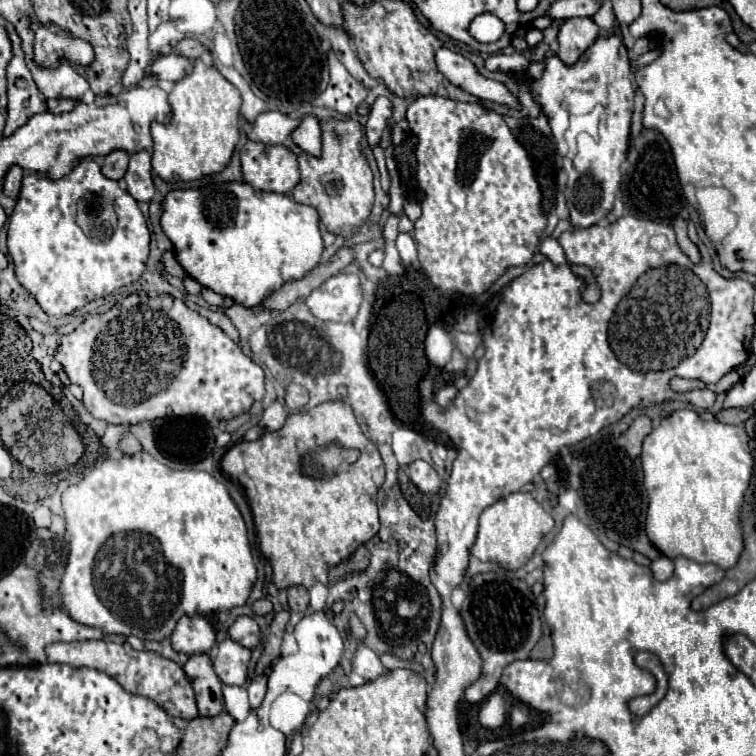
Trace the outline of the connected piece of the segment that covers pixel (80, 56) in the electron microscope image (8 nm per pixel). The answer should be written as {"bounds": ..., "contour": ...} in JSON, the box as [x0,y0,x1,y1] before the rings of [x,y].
{"bounds":[34,24,94,66],"contour":[[[34,24],[34,32],[34,58],[42,66],[58,66],[58,62],[64,58],[86,66],[94,58],[90,44],[64,34],[52,24]]]}

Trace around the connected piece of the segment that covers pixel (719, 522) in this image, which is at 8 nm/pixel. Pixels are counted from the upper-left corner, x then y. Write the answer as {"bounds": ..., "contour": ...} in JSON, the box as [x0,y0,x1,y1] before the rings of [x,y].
{"bounds":[642,410,754,570],"contour":[[[676,410],[644,438],[642,468],[644,488],[648,494],[644,530],[650,542],[672,560],[678,556],[686,556],[696,562],[712,562],[722,570],[736,566],[744,550],[740,512],[744,504],[744,492],[754,470],[754,458],[750,454],[748,434],[744,426],[722,424],[718,420],[706,422],[694,410]]]}

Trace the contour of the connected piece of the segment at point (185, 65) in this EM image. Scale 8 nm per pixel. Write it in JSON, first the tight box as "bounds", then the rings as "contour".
{"bounds":[148,54,192,82],"contour":[[[178,54],[160,56],[148,68],[148,72],[150,72],[154,82],[160,82],[160,80],[178,82],[180,78],[184,78],[188,74],[188,70],[192,70],[192,60],[180,58]]]}

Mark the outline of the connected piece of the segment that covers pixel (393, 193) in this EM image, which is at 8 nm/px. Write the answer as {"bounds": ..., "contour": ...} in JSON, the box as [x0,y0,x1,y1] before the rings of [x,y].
{"bounds":[385,134,405,214],"contour":[[[390,134],[389,137],[389,145],[388,148],[385,150],[385,158],[386,158],[386,165],[390,176],[390,203],[388,205],[388,210],[390,214],[400,214],[403,210],[403,204],[405,202],[405,193],[402,189],[402,183],[400,180],[400,176],[396,169],[396,163],[393,159],[393,150],[394,145],[392,143],[392,137]]]}

